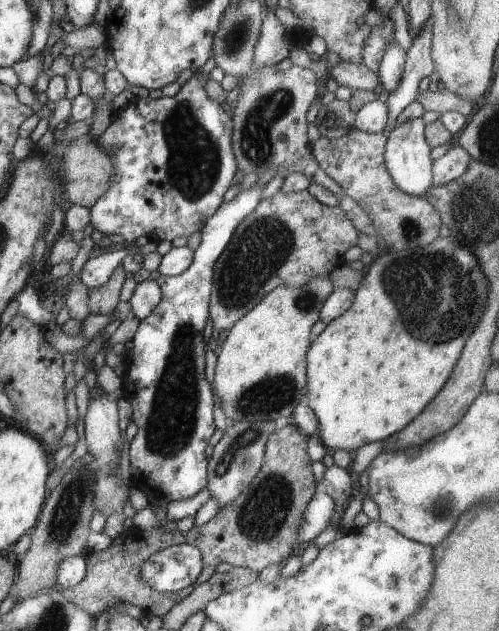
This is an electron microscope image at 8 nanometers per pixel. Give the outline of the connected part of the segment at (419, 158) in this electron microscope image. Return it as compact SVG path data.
M421 117L397 124L388 132L384 147L384 160L387 173L398 190L409 195L424 196L432 182L432 160L430 147L424 140L424 126Z

